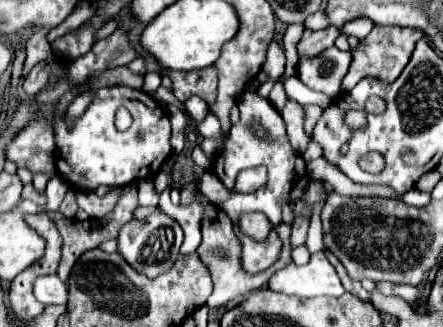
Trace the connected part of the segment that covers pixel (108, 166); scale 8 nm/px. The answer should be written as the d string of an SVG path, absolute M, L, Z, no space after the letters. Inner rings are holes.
M128 86L100 88L72 130L66 130L64 122L58 122L56 126L56 170L62 180L80 190L96 190L98 186L118 184L126 186L154 176L162 170L170 154L168 116L146 92ZM120 106L128 108L132 114L132 126L126 132L118 132L114 126L114 112ZM138 132L144 134L142 140L138 140Z

